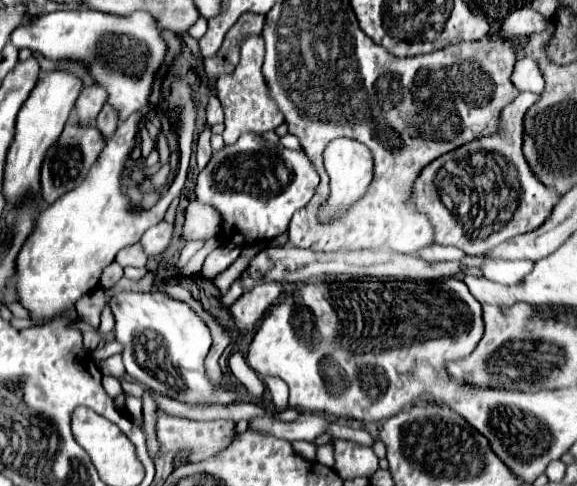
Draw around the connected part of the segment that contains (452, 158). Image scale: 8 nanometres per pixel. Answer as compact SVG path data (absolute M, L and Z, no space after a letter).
M520 91L518 99L502 111L504 131L500 135L466 143L432 161L418 175L416 205L430 217L438 245L454 245L468 255L484 255L506 239L534 231L548 219L560 195L534 175L522 153L524 117L538 101L538 93Z

